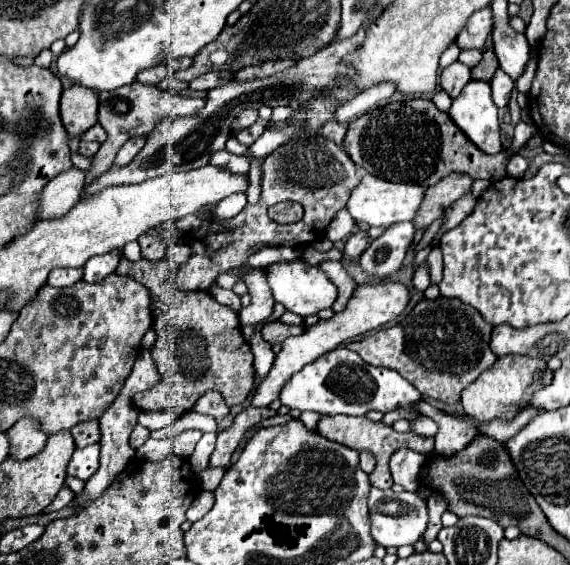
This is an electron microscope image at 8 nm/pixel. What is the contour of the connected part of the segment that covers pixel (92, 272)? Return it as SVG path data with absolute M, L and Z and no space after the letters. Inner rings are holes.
M113 250L113 252L107 252L107 254L99 254L99 256L93 256L87 260L85 264L85 276L83 280L87 282L101 282L105 276L113 274L119 260L123 258L121 250Z

